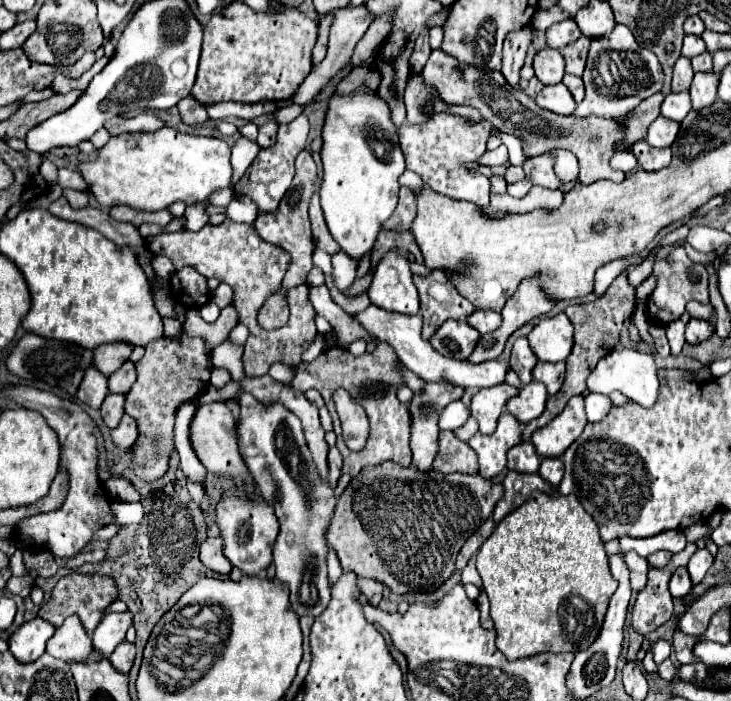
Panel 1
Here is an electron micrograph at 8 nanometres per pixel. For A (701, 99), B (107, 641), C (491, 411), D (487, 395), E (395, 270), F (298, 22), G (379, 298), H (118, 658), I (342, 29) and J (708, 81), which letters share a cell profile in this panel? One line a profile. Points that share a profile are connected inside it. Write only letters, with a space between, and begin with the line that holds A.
A J
B
C D
E G
F
H
I

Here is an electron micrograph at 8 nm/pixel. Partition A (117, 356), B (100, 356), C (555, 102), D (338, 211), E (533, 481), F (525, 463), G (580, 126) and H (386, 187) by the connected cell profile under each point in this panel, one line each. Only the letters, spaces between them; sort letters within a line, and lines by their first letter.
A B
C
D H
E
F
G

